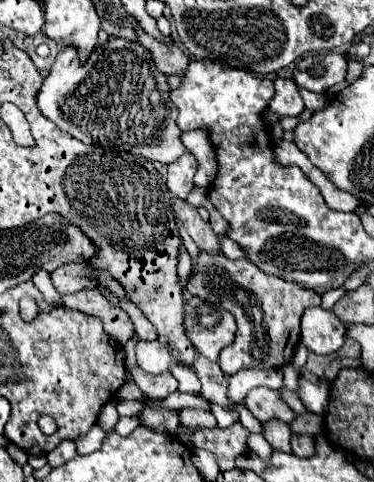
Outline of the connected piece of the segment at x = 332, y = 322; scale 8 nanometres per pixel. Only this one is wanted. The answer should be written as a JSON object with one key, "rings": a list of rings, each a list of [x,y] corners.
{"rings":[[[309,307],[301,317],[301,343],[317,355],[331,355],[345,343],[345,325],[333,311]]]}

